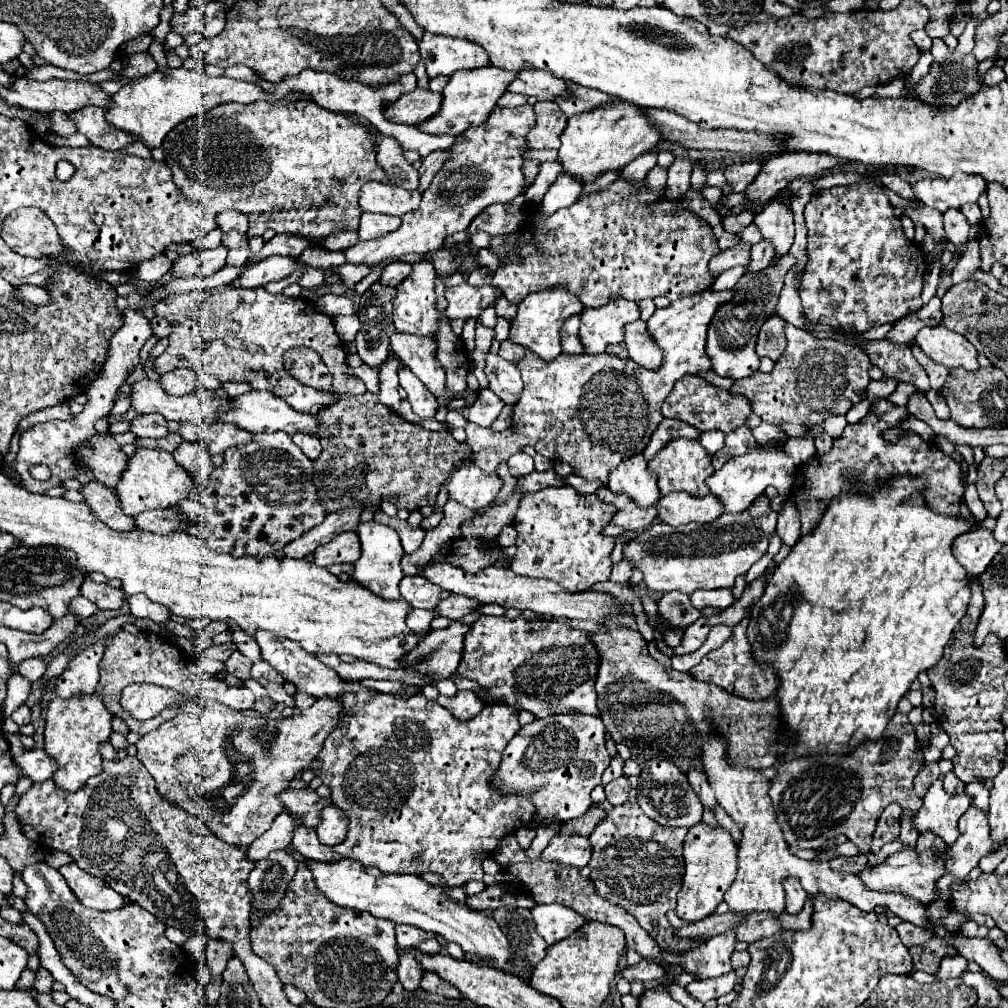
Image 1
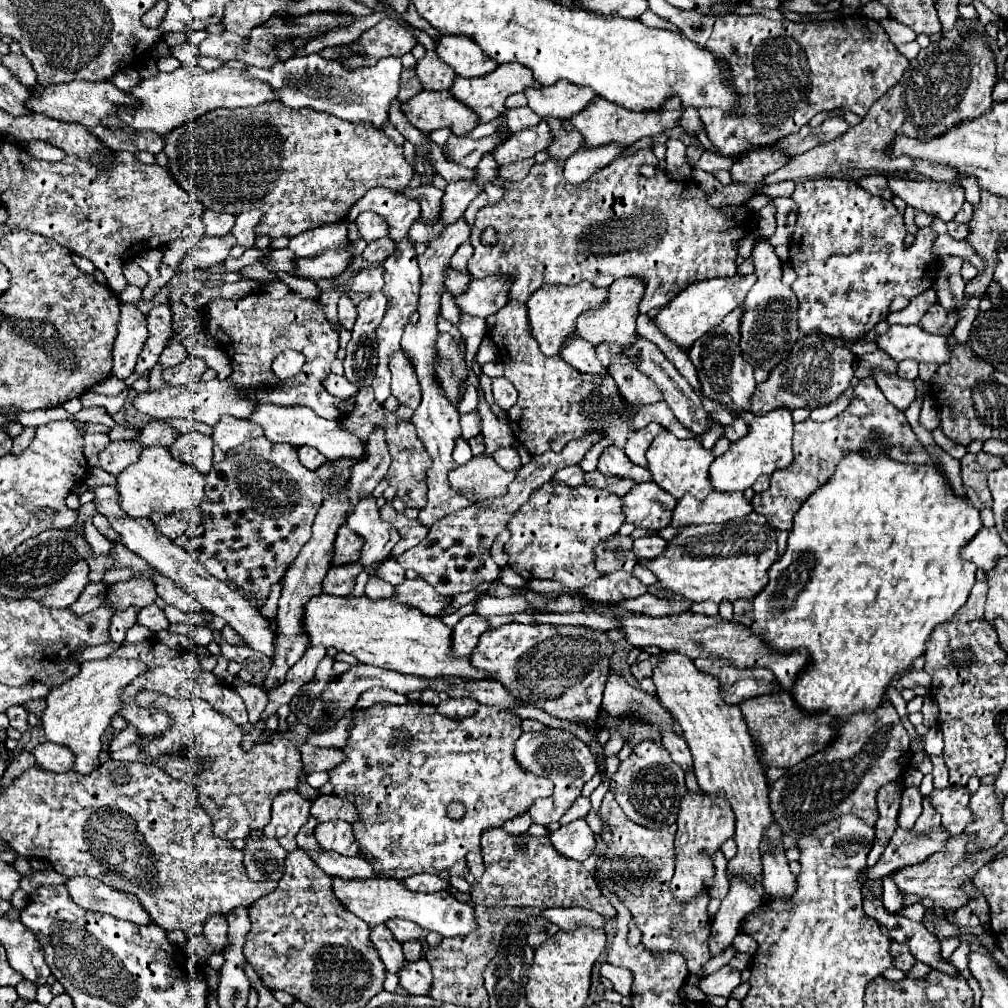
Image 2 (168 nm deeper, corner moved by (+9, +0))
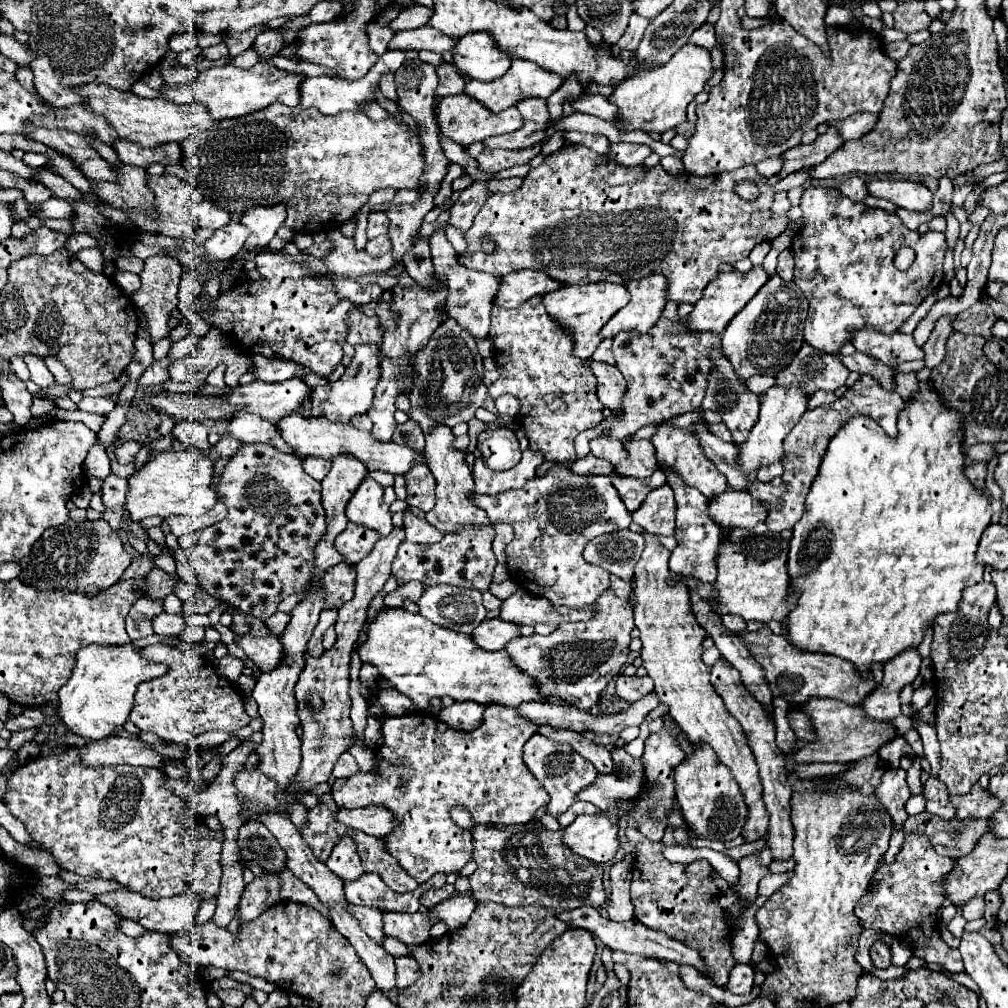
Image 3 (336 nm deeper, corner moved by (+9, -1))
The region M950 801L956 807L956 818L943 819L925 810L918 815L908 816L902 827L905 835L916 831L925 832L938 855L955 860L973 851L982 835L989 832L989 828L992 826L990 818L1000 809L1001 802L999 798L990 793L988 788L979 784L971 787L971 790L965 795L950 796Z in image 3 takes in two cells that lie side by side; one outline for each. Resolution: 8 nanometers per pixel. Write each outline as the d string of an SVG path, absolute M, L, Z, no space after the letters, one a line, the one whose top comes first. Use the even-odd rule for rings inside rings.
M979 784L971 787L965 795L950 796L951 804L956 807L956 818L987 819L1000 809L1000 800L992 795L988 788Z
M928 813L908 816L902 825L904 833L925 832L938 855L957 859L964 857L973 849L983 834L989 832L992 819L968 818L950 820Z

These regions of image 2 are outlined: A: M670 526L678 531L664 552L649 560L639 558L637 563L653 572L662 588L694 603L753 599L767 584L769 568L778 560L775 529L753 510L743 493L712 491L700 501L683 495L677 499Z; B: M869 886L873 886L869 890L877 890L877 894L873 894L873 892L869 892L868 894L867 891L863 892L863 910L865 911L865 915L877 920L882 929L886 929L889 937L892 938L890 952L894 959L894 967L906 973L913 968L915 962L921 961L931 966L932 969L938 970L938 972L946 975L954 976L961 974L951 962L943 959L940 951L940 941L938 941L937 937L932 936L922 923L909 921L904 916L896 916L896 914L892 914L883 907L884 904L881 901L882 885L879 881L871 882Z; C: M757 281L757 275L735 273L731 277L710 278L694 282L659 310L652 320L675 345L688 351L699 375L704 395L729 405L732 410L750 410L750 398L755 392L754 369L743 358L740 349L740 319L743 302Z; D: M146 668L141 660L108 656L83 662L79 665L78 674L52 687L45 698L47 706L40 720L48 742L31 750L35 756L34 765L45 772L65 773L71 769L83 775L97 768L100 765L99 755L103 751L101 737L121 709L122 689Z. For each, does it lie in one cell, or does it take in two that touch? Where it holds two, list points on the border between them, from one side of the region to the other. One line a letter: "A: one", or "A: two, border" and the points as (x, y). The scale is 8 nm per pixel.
A: two, border (754, 511), (741, 518), (733, 518), (721, 523), (688, 523), (678, 527)
B: two, border (892, 941), (904, 943), (917, 961)
C: two, border (741, 305), (735, 307), (716, 325), (703, 333), (690, 346), (689, 350)
D: two, border (48, 741), (64, 745), (73, 754), (71, 768)

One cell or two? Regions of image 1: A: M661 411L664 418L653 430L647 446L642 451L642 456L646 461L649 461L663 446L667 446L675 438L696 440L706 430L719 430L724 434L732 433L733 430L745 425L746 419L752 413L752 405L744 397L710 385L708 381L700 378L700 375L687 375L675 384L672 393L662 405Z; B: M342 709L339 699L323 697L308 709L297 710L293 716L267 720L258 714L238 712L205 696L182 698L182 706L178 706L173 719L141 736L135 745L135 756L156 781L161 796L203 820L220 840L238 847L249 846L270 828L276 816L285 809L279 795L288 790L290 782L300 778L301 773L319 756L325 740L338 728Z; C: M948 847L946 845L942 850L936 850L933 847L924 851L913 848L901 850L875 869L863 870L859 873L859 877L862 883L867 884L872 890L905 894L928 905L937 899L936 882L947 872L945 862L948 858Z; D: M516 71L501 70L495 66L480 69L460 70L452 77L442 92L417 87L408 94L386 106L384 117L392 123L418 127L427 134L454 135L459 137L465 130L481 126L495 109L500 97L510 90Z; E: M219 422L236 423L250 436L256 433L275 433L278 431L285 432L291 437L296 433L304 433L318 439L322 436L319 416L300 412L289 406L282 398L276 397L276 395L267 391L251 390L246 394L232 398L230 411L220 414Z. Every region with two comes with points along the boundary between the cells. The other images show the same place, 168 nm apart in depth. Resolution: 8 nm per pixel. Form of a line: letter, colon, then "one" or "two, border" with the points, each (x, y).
A: two, border (664, 418), (676, 418), (701, 432)
B: one
C: one
D: two, border (442, 92), (439, 110), (417, 126)
E: one

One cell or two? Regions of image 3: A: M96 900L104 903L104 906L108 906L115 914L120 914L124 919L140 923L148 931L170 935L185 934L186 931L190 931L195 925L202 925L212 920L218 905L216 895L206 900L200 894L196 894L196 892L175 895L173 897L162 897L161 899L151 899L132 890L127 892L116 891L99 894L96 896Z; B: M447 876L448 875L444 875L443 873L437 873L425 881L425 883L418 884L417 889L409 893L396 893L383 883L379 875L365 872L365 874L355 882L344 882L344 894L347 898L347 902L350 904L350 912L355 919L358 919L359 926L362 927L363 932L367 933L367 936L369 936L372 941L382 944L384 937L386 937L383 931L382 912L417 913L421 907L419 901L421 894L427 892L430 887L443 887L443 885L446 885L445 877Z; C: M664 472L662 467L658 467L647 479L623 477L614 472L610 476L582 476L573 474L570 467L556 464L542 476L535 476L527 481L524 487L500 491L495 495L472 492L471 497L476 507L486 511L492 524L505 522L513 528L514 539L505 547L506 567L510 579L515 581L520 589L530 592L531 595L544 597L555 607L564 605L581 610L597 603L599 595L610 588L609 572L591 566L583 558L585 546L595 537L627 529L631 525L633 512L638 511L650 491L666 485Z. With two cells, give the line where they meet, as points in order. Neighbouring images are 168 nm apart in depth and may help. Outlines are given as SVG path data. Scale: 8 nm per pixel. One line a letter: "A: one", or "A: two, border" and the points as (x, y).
A: two, border (204, 900), (196, 911), (194, 917), (196, 924)
B: two, border (350, 904), (371, 906), (381, 912)
C: two, border (610, 476), (620, 500), (631, 514)

